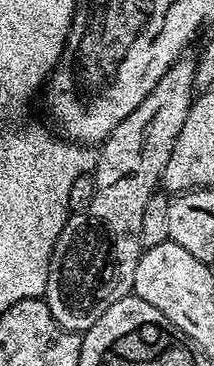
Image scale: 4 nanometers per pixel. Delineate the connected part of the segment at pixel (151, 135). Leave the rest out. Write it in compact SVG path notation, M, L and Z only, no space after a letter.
M190 55L174 61L136 111L97 150L98 162L92 170L96 183L92 207L86 213L66 218L66 226L60 231L50 256L44 300L60 327L75 331L90 329L112 303L132 293L136 263L144 248L140 239L144 206L159 188L172 147L176 147L176 139L180 139L180 131L184 131L190 108L194 106L195 62Z

